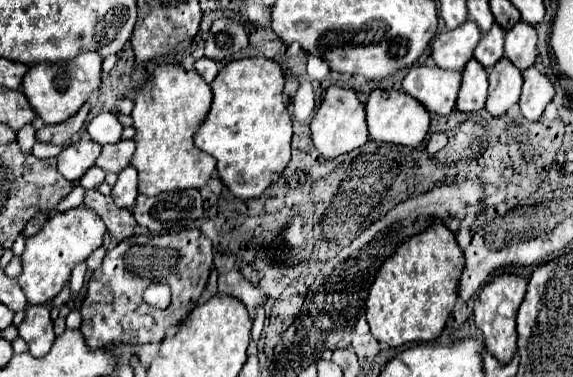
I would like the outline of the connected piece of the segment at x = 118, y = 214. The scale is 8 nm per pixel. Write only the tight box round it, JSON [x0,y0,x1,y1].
[84,189,136,241]

